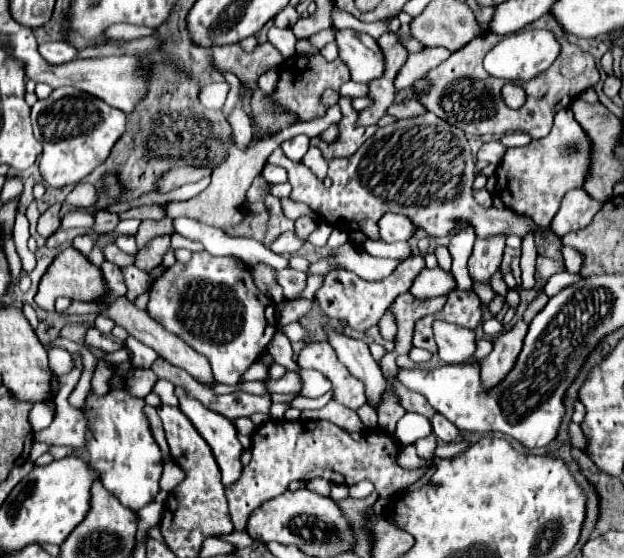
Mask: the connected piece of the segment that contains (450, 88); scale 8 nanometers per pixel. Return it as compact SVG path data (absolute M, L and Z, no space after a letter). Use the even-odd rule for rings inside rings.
M557 28L555 36L563 48L561 56L547 72L539 74L531 82L519 84L527 92L527 102L519 110L513 110L503 102L501 88L505 86L505 80L489 76L483 70L483 58L491 50L491 44L495 44L495 36L489 32L479 34L479 38L473 38L467 46L455 50L445 62L431 68L421 80L417 80L413 86L419 86L419 90L423 90L427 82L431 82L431 90L427 90L427 94L423 94L423 98L417 100L435 116L443 118L445 122L451 122L453 126L459 126L463 132L473 136L525 132L533 138L543 138L549 134L553 126L553 116L557 114L557 106L559 110L569 108L571 102L579 96L579 92L599 82L599 70L595 66L595 58L589 52L581 50L577 44L571 44L563 30Z

